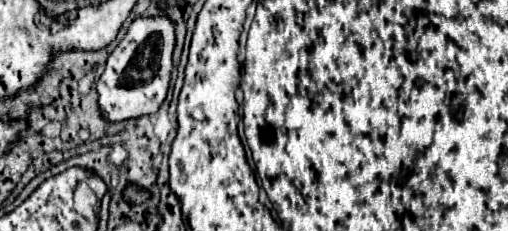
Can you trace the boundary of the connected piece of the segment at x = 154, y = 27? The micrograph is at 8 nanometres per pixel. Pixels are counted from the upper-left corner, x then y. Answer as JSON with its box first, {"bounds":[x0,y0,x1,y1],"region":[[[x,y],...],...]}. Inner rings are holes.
{"bounds":[96,16,174,122],"region":[[[164,16],[154,20],[134,20],[130,24],[126,36],[110,54],[106,70],[96,84],[98,106],[106,120],[124,122],[154,114],[162,106],[170,82],[174,42],[174,26]]]}

